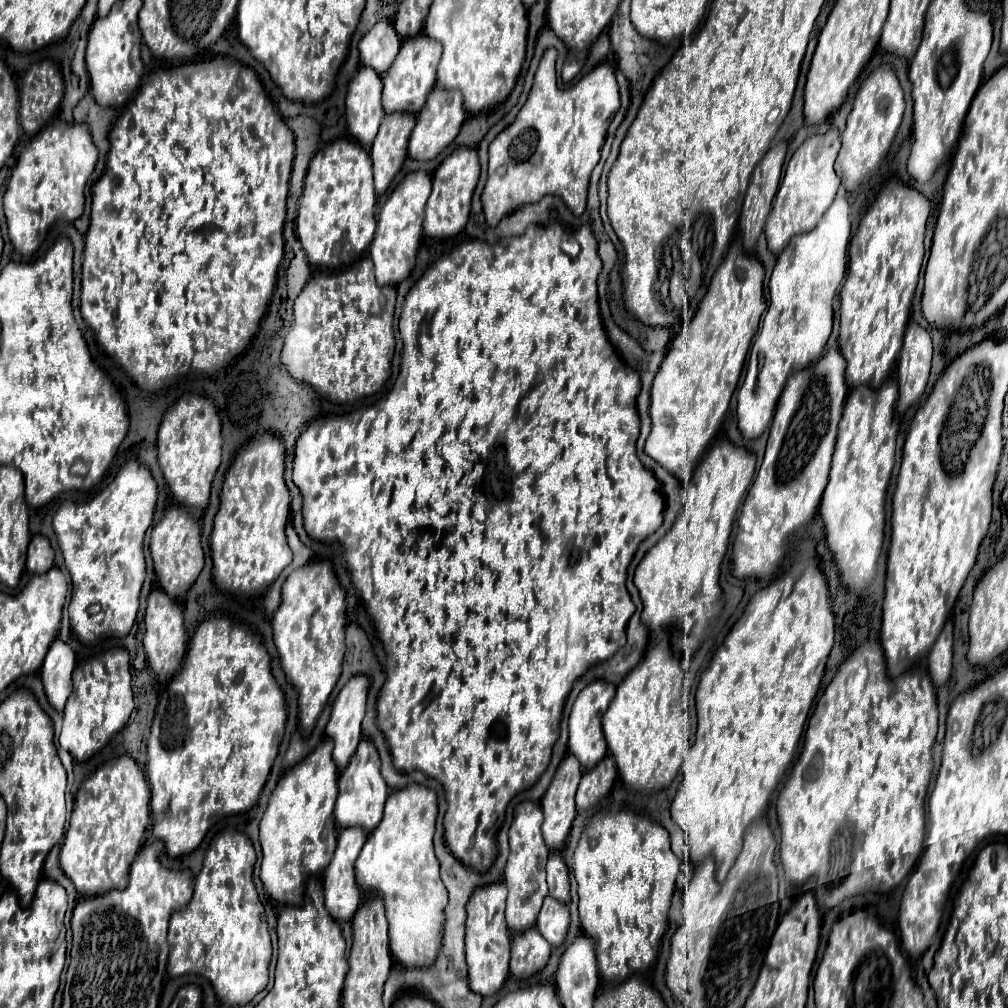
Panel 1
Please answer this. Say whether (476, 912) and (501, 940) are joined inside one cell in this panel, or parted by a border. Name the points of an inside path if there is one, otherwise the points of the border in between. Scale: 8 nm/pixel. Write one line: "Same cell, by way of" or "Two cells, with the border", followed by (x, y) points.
Same cell, by way of (481, 927)

